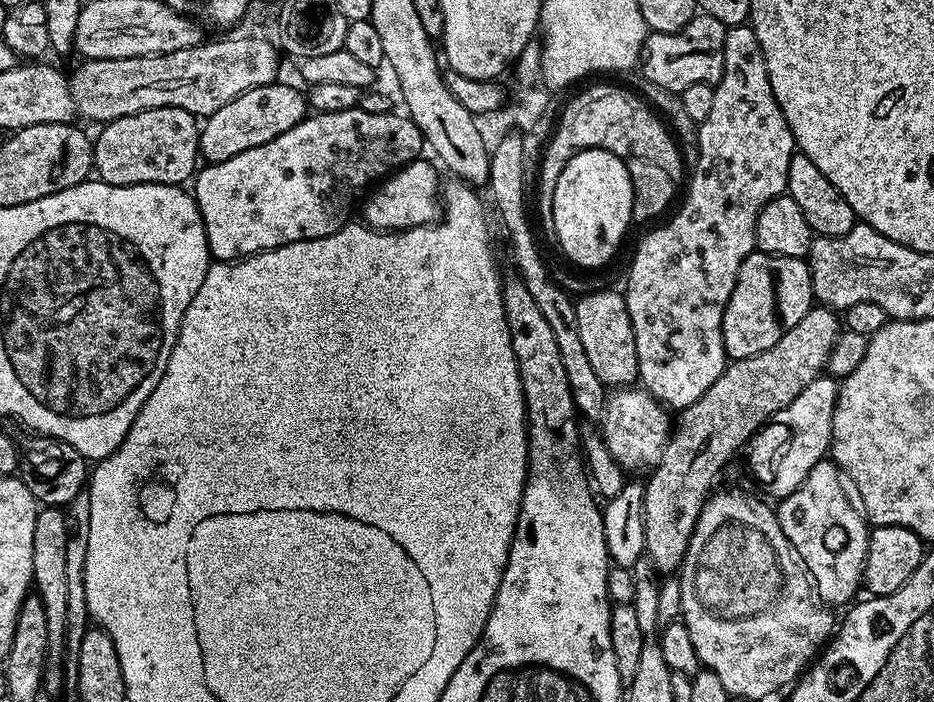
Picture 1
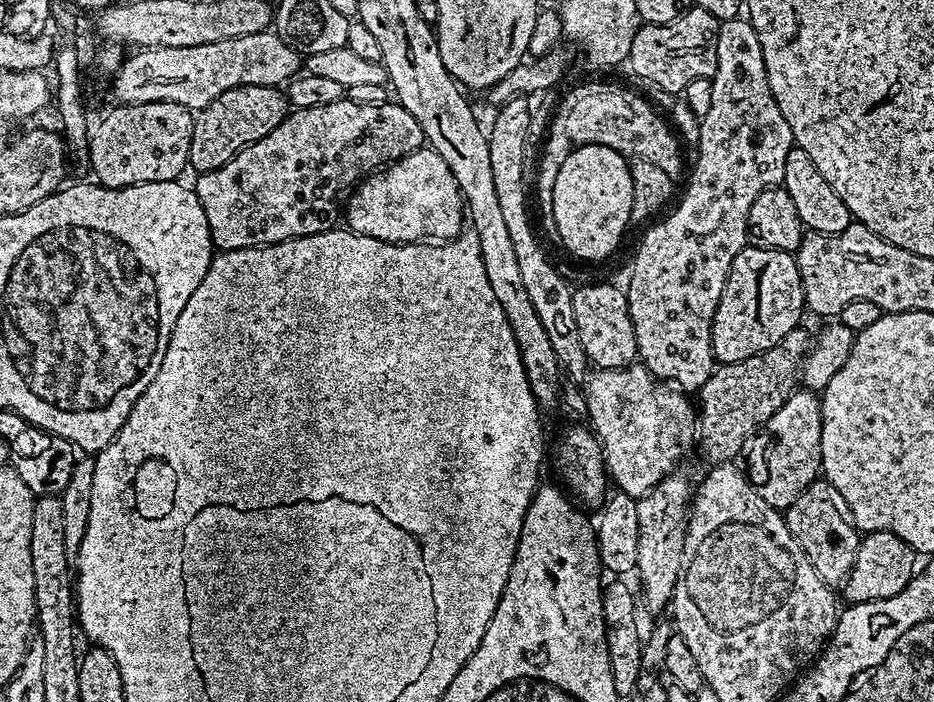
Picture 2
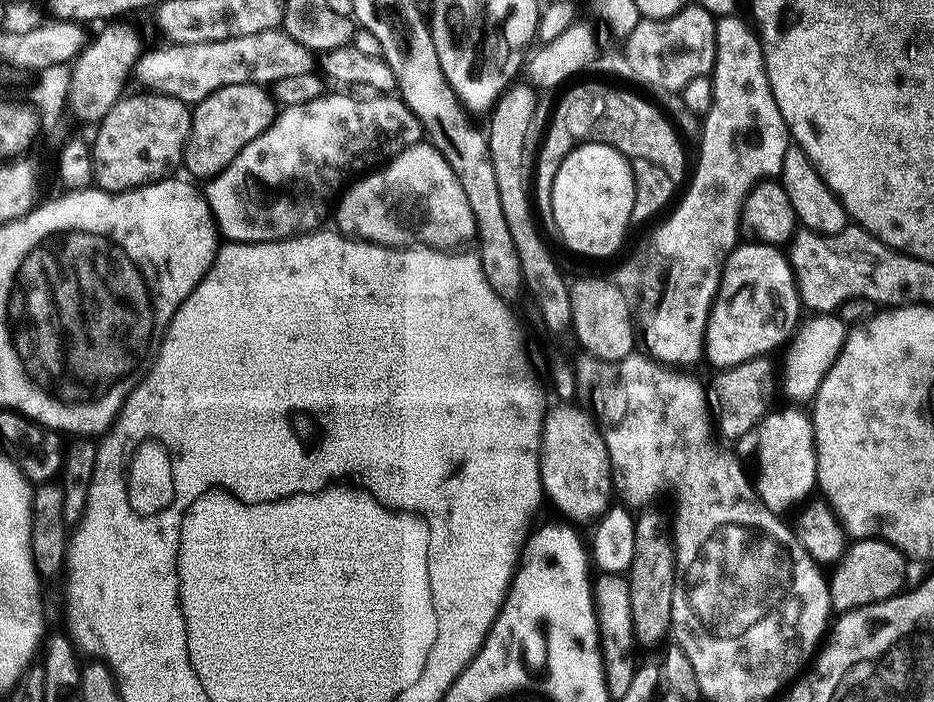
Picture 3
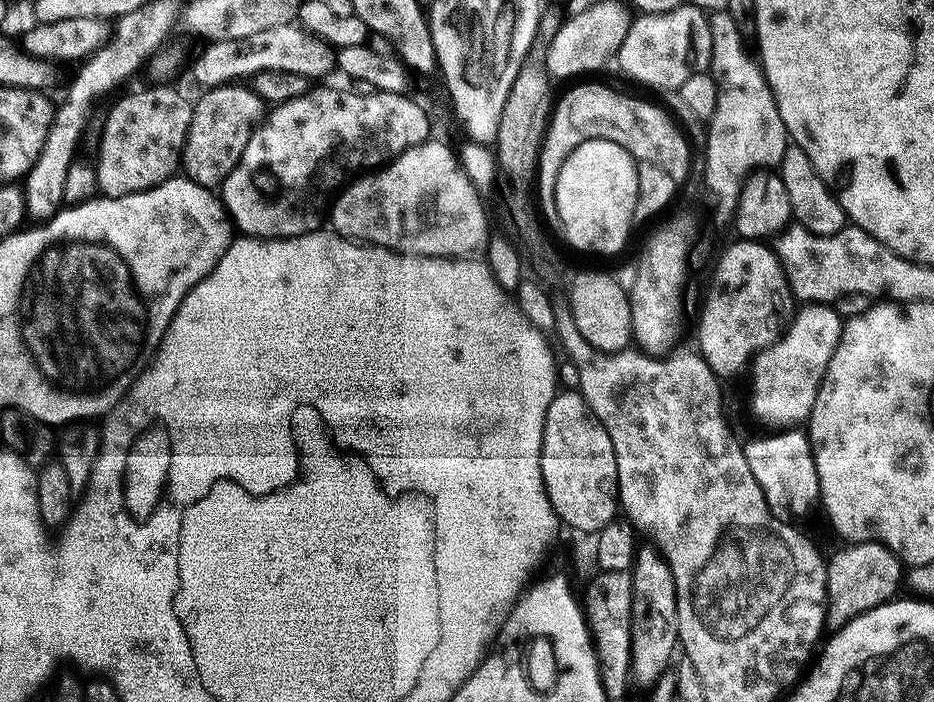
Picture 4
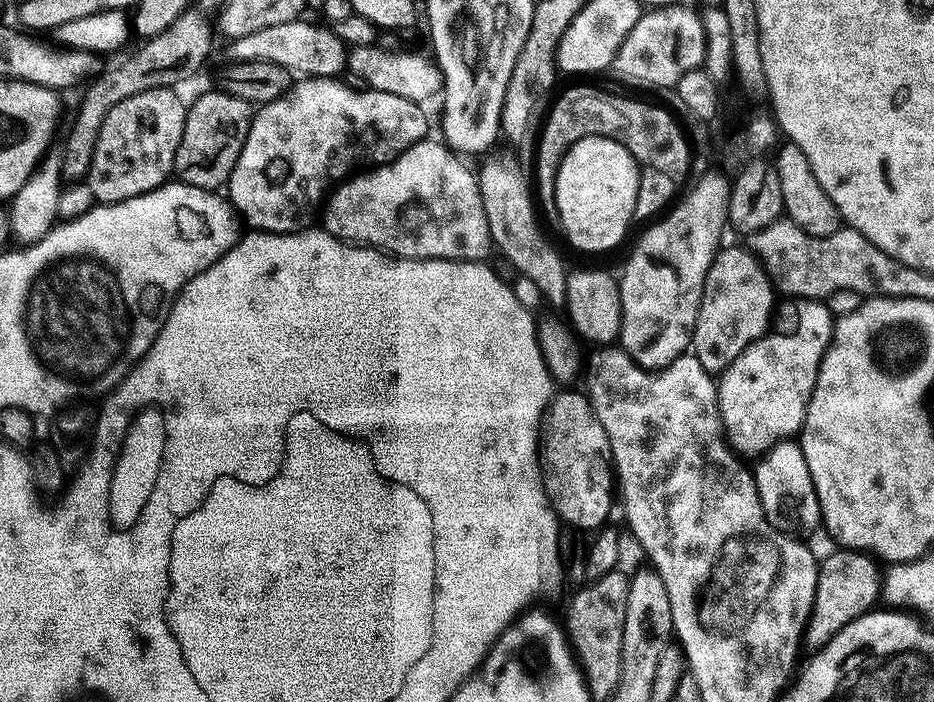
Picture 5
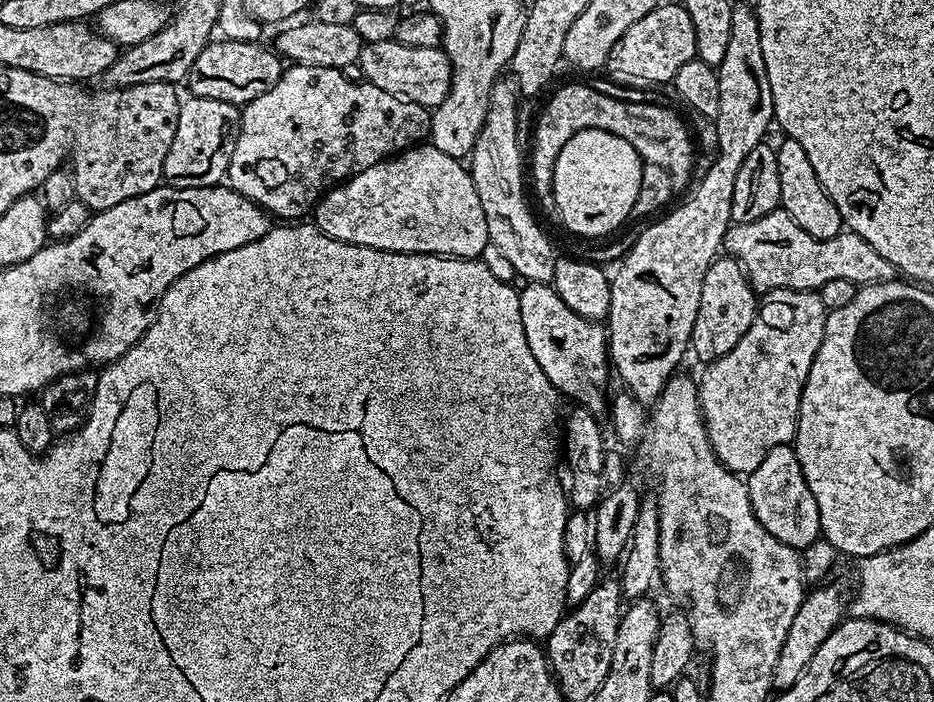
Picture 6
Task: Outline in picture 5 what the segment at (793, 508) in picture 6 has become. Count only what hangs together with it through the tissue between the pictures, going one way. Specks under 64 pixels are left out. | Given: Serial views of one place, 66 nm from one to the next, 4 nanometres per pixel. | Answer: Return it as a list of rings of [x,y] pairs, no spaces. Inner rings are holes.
[[[789,438],[775,444],[771,450],[759,457],[757,468],[754,468],[758,498],[762,502],[762,510],[768,521],[785,534],[804,534],[821,527],[820,503],[814,490],[814,482],[810,478],[810,466],[806,466],[806,458],[802,454],[799,443]]]

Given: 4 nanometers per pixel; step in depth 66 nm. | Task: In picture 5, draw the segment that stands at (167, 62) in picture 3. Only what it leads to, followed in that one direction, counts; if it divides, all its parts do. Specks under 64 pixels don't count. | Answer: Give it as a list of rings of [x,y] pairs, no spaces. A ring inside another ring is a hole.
[[[301,18],[282,22],[282,26],[266,26],[266,30],[258,30],[249,36],[238,36],[231,41],[228,52],[235,61],[265,60],[287,68],[289,73],[301,77],[331,76],[339,77],[345,71],[349,49],[342,37],[331,27],[320,24],[307,24]]]

